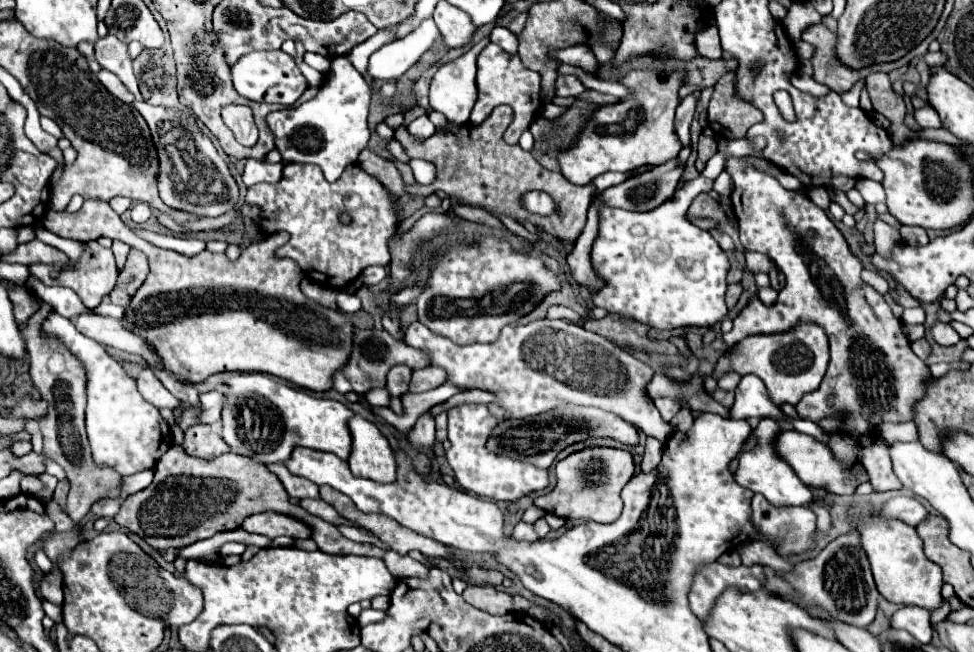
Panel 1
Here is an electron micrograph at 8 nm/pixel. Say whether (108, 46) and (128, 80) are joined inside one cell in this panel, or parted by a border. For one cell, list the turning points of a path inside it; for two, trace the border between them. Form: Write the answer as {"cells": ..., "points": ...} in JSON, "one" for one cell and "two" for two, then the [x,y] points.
{"cells":"one","points":[[121,72]]}

